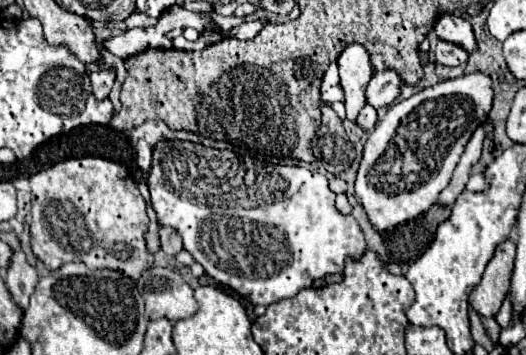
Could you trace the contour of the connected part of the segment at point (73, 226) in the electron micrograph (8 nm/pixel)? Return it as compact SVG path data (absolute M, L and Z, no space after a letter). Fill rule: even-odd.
M69 158L31 176L31 248L51 272L67 262L83 262L93 270L109 268L137 282L153 266L153 254L145 246L147 226L143 196L129 172L113 160Z

